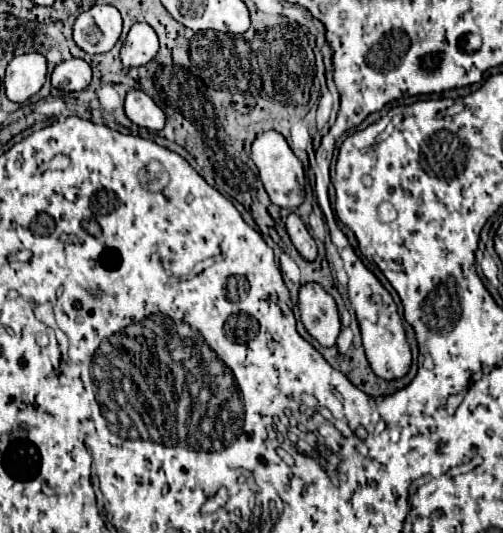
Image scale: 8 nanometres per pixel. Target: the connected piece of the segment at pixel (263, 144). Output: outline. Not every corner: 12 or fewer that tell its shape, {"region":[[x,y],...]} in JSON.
{"region":[[281,133],[259,135],[251,159],[269,199],[293,211],[305,171]]}

